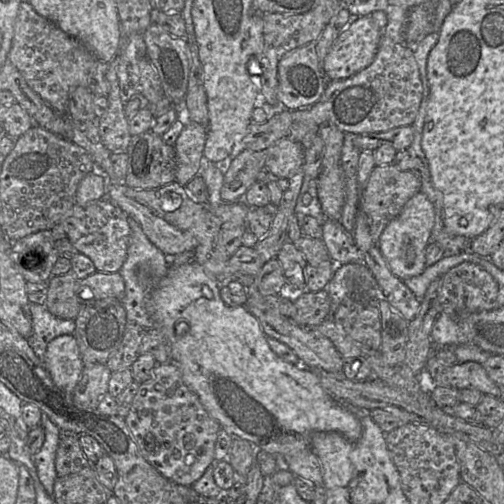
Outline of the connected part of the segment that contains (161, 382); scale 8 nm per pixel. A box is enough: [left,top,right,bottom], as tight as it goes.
[124,363,221,487]

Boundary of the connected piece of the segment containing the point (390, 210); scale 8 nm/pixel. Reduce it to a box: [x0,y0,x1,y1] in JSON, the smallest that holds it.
[352,164,421,254]

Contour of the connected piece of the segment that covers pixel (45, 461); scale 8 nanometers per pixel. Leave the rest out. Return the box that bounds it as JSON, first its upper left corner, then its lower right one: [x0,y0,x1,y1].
[33,413,60,497]

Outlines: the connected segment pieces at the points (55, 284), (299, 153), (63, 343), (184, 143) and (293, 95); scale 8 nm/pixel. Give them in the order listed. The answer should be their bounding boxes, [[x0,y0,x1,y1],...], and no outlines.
[[45,271,82,320],[263,137,304,180],[44,335,84,393],[173,120,209,186],[277,42,328,110]]

